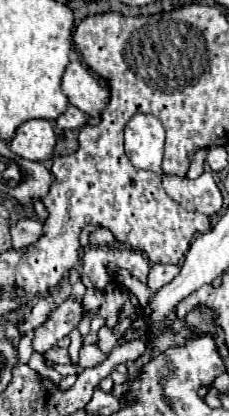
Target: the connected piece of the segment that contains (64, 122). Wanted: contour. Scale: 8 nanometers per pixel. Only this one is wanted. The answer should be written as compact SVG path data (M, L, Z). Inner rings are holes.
M69 106L59 118L57 118L57 126L63 128L63 130L69 130L69 128L83 128L87 124L87 114L81 112L79 108L75 106Z

